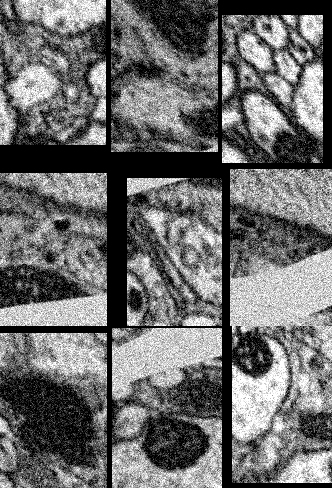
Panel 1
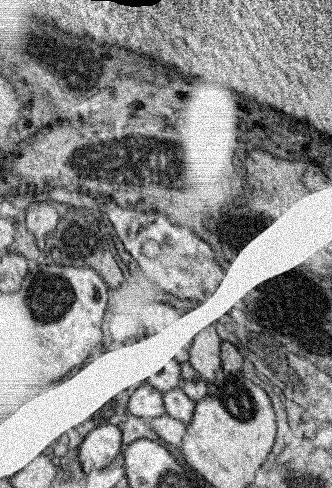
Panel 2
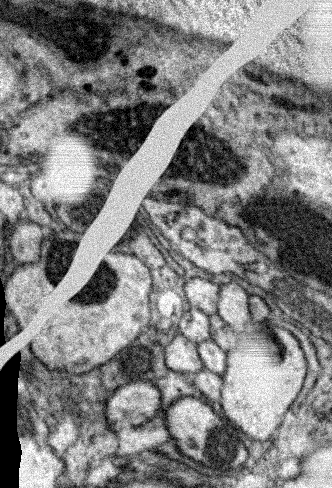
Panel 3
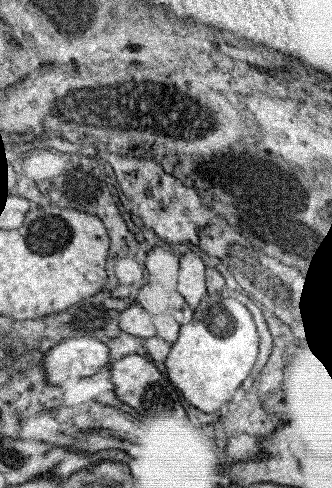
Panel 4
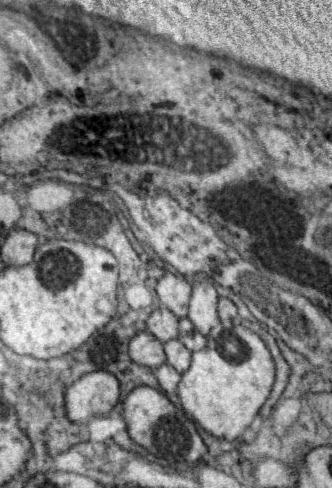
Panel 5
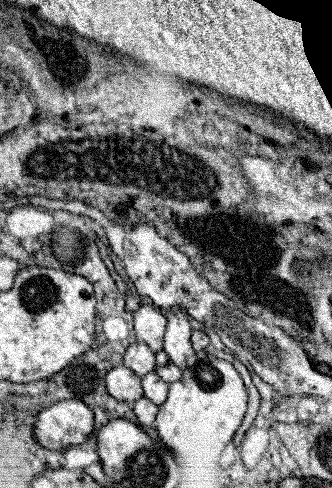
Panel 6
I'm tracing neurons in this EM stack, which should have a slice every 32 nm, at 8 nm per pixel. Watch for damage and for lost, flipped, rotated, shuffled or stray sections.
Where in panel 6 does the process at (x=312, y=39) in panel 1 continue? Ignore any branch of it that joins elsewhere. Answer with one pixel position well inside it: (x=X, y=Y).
(x=178, y=337)

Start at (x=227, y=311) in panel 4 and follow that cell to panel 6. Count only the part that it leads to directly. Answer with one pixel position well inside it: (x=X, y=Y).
(x=205, y=410)

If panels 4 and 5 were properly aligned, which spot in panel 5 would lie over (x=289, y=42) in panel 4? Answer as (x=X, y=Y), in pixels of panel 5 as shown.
(x=299, y=70)

